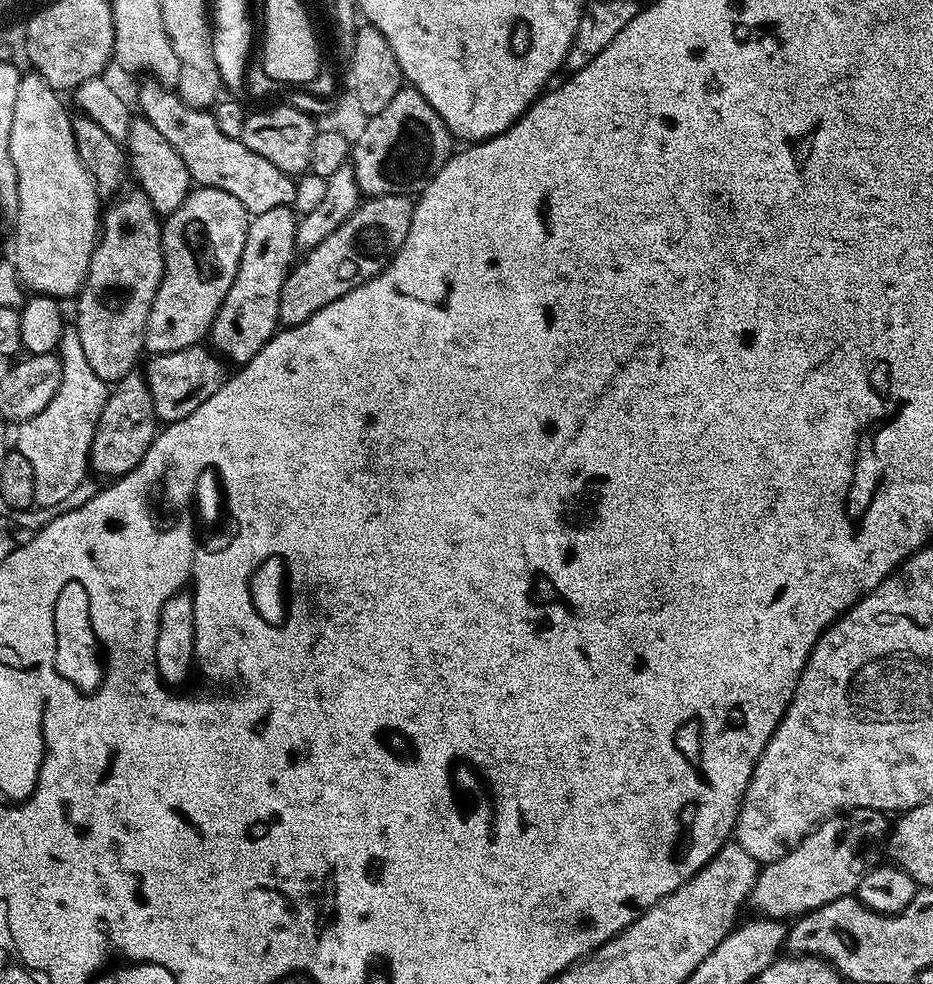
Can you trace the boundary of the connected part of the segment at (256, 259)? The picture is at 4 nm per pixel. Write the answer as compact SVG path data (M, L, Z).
M291 207L266 210L266 214L251 217L246 230L246 246L242 250L242 262L238 266L238 274L234 278L234 286L226 290L226 298L222 298L222 306L212 323L210 344L225 361L233 360L236 366L243 366L254 359L267 346L269 340L276 335L280 324L278 302L282 298L282 286L293 267L296 251L297 213Z

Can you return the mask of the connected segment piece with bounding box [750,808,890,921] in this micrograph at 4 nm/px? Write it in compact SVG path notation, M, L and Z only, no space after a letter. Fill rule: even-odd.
M853 808L847 814L837 814L823 820L807 836L804 836L802 842L798 842L798 846L794 846L791 852L761 867L750 897L751 903L753 905L756 903L757 909L755 911L759 915L770 917L772 920L787 921L788 916L799 918L808 912L813 912L830 902L834 902L838 898L853 895L858 882L862 882L864 873L873 863L872 855L879 848L881 851L889 831L889 817L883 812L869 808Z

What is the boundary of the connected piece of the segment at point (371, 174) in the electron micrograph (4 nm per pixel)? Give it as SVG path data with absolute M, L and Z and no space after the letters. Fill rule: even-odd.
M401 86L382 114L369 116L366 130L352 145L350 163L365 197L407 196L423 192L434 174L452 157L454 137L434 106L411 86Z

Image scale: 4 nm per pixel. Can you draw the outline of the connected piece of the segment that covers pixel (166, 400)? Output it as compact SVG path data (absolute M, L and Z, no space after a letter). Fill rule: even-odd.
M203 343L186 350L174 350L170 354L153 355L151 359L148 368L143 369L144 381L148 384L150 398L154 398L156 419L165 425L190 418L190 414L194 414L194 410L198 410L198 406L202 406L210 394L217 392L226 379L225 361Z

